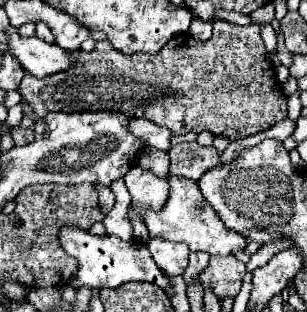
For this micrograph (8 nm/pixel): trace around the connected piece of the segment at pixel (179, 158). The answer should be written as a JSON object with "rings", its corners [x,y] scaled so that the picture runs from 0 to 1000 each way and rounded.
{"rings":[[[642,452],[564,465],[550,478],[550,503],[557,503],[557,561],[609,567],[629,580],[648,580],[661,554],[713,529],[707,478],[694,465],[655,471]]]}

